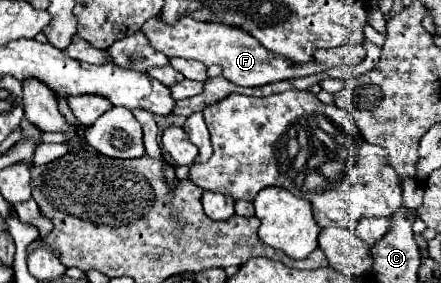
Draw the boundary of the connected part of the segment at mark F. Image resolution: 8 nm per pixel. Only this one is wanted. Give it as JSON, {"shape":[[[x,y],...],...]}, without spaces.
{"shape":[[[154,16],[142,26],[142,32],[148,36],[150,44],[162,54],[166,54],[168,58],[190,58],[190,60],[202,62],[204,66],[218,64],[222,66],[222,76],[238,86],[264,86],[264,84],[280,82],[280,80],[304,78],[310,74],[326,72],[332,66],[342,66],[342,64],[356,66],[364,60],[362,44],[350,44],[350,46],[340,46],[340,48],[316,50],[314,62],[308,62],[308,64],[300,64],[300,66],[288,64],[288,58],[280,54],[272,54],[244,30],[214,24],[214,22],[198,22],[192,18],[180,18],[176,24],[164,24],[158,16]]]}

